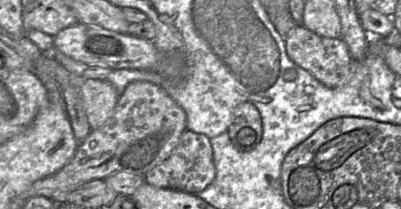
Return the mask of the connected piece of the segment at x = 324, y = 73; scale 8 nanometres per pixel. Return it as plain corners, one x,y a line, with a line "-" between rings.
296,25
284,36
284,39
289,58
313,75
320,83
335,88
347,82
351,71
352,57
342,38
322,37
302,25

